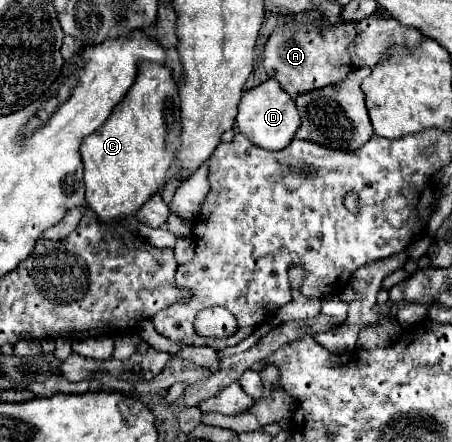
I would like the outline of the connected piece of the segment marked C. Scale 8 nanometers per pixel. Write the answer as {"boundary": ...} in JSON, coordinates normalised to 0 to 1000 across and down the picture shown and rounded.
{"boundary":[[[312,140],[303,181],[285,199],[281,217],[250,244],[237,276],[192,308],[179,326],[179,357],[188,376],[188,466],[215,484],[223,507],[241,507],[263,493],[299,489],[303,475],[361,421],[369,398],[392,371],[392,335],[400,330],[400,226],[374,154],[361,145]]]}

